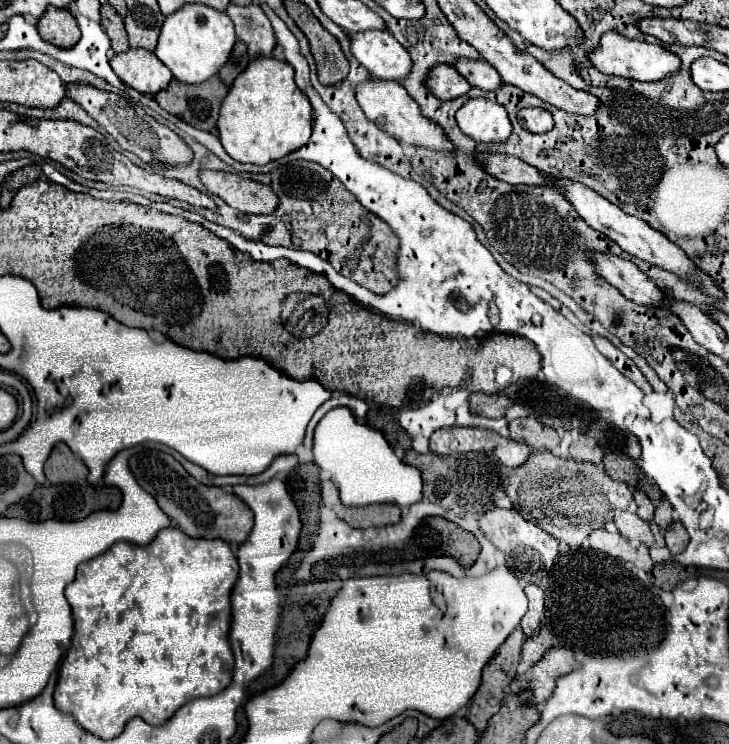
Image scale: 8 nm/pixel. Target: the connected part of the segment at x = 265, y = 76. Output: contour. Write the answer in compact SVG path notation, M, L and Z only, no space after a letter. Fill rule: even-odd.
M256 58L234 80L222 102L218 118L224 150L244 164L268 164L302 148L312 134L312 106L296 88L294 68L276 58Z

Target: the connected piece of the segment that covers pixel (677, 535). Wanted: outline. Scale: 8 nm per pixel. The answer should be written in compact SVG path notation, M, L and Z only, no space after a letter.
M678 520L672 522L672 526L664 532L664 536L666 536L666 546L668 546L668 550L670 550L672 554L678 554L678 552L686 550L688 540L690 540L684 524L678 522Z

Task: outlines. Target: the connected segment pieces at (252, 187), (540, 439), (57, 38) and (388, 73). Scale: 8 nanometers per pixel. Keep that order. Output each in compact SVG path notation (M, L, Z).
M202 170L200 178L210 194L220 196L226 204L246 214L270 214L278 208L278 196L266 184L214 170Z
M534 416L512 420L510 422L510 438L528 444L532 450L552 450L560 442L556 430L544 426Z
M54 6L38 20L38 32L46 42L58 48L72 48L80 40L80 28L74 16L68 10L58 10Z
M388 30L350 34L350 52L372 78L400 82L412 68L406 48Z

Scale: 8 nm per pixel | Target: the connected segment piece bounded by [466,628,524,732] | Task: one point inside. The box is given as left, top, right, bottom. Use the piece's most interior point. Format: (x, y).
(501, 670)

